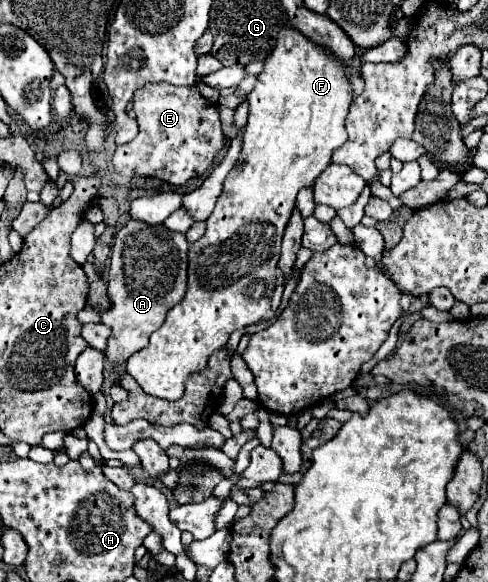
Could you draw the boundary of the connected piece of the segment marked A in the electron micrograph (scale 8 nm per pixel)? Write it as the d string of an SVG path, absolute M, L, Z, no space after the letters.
M129 221L117 233L107 273L111 307L99 311L101 323L113 329L105 347L111 365L121 367L133 353L143 349L149 335L165 321L167 311L183 299L187 289L187 249L185 235L165 225Z

